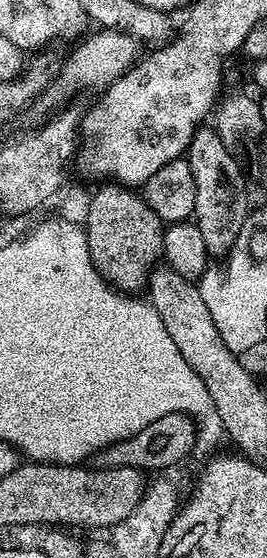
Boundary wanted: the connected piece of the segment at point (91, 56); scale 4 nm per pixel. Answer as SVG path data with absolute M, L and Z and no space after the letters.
M111 29L95 31L91 37L86 36L64 61L62 67L58 68L56 79L51 87L47 88L42 95L38 97L33 105L34 111L45 113L69 98L75 93L87 91L95 87L105 89L115 79L134 66L138 58L139 43L131 36Z

